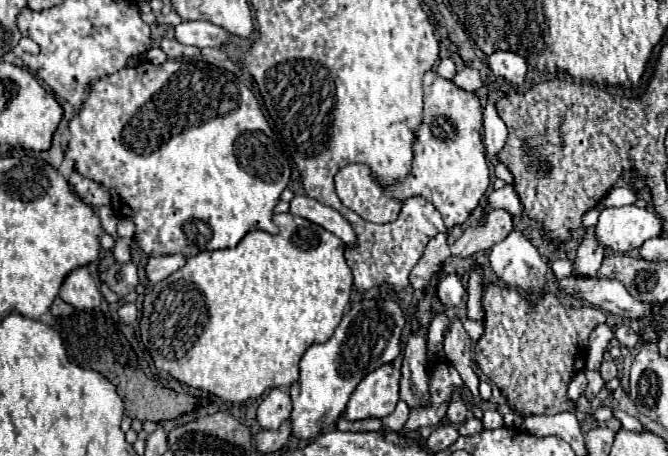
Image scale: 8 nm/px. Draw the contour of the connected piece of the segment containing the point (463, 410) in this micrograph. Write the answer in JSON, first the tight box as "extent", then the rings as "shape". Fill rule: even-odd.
{"extent":[447,399,467,425],"shape":[[[453,399],[449,403],[449,409],[447,409],[447,419],[453,423],[453,425],[461,425],[465,423],[465,417],[467,417],[467,407],[461,399]]]}

